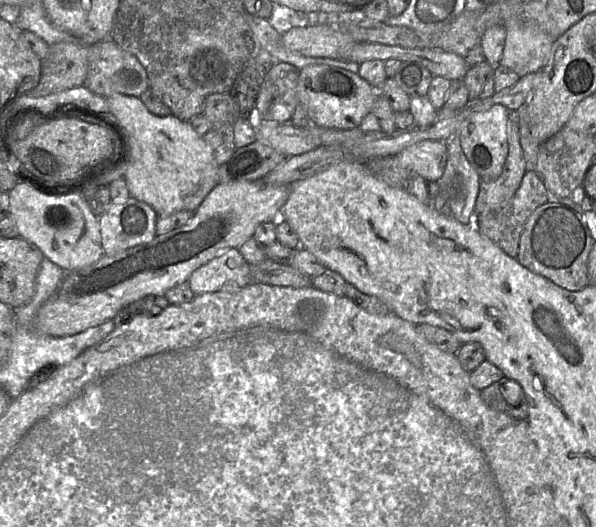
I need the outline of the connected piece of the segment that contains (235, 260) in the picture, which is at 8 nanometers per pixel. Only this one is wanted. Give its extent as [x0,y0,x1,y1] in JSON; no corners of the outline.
[187,248,252,295]

